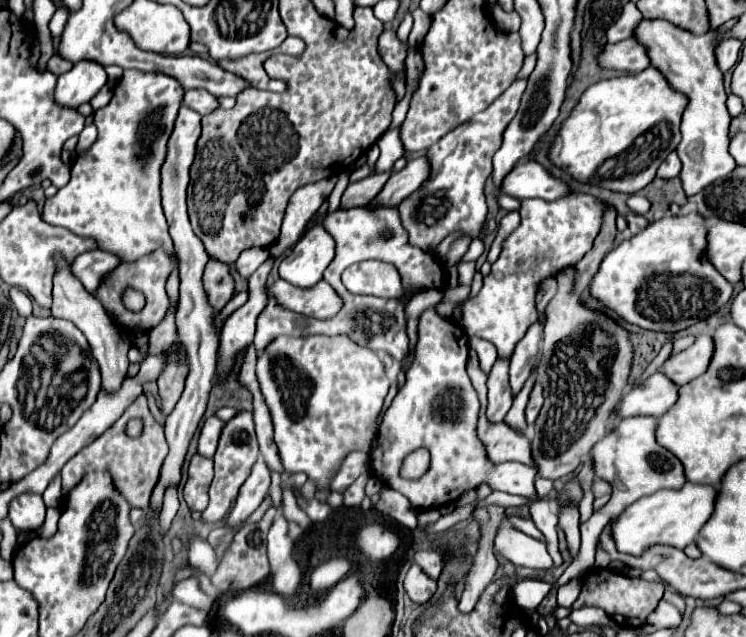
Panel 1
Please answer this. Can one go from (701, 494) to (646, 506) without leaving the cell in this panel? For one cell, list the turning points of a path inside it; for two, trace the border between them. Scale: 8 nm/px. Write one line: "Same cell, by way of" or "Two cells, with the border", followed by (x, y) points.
Same cell, by way of (647, 505)

